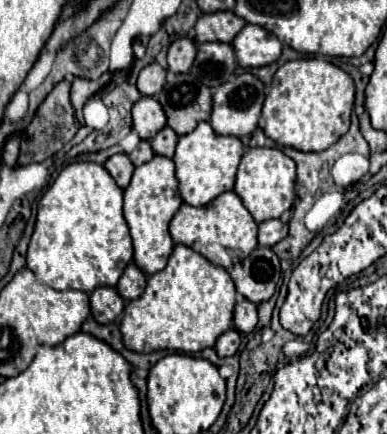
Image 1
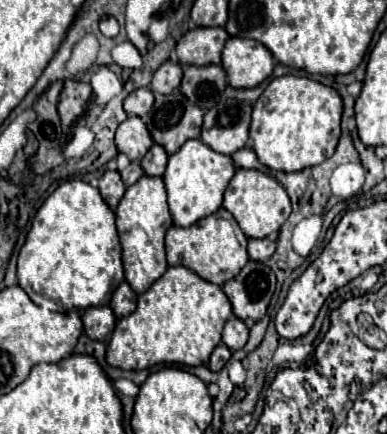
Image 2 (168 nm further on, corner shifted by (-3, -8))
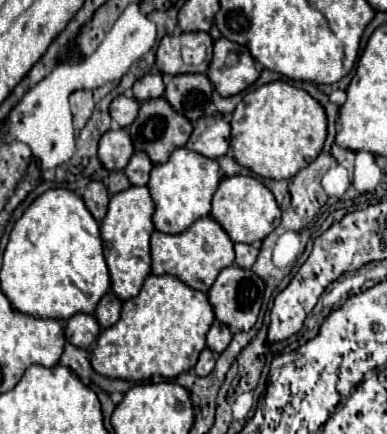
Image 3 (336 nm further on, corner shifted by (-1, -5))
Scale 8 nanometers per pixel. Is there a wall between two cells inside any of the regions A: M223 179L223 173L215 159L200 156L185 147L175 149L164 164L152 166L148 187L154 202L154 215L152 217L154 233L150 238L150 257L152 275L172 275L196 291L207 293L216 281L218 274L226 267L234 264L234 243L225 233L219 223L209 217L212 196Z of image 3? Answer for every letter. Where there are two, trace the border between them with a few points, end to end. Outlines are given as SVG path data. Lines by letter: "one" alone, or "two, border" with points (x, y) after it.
A: two, border (208, 216), (196, 219), (181, 232), (171, 234), (154, 230)

